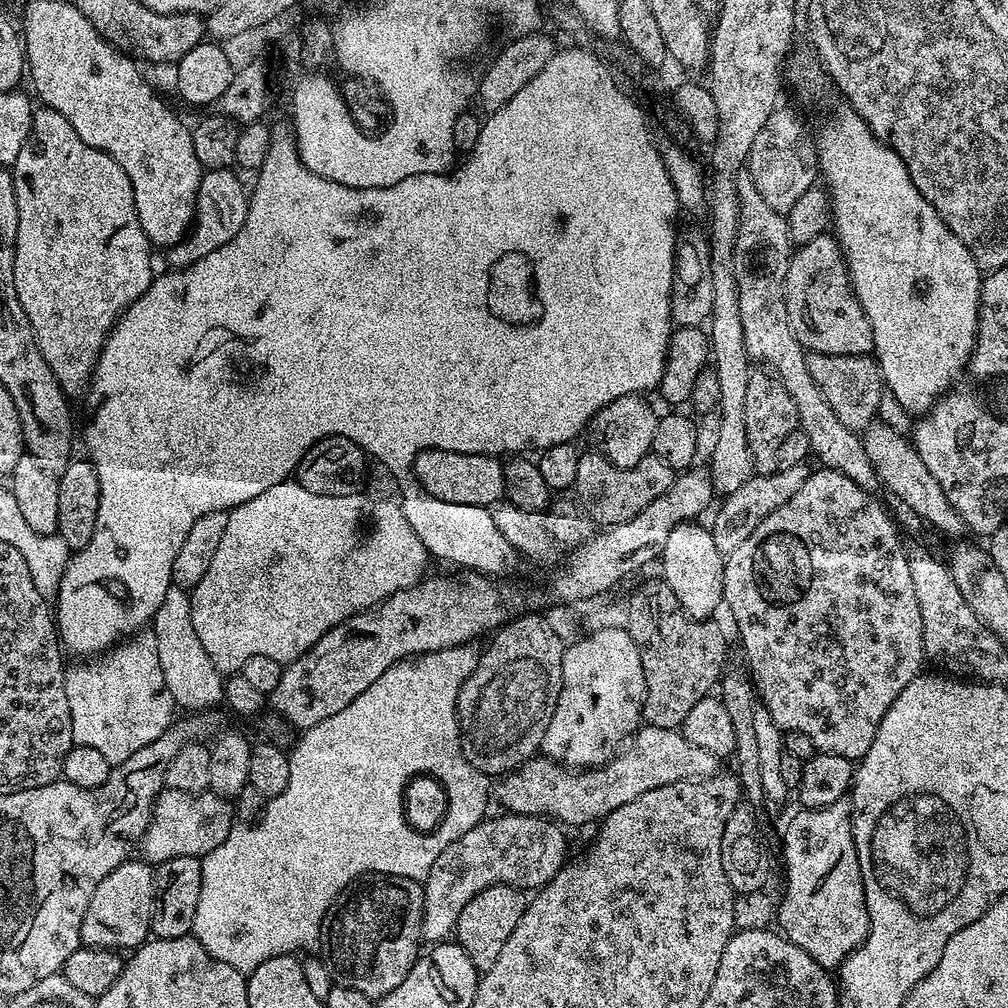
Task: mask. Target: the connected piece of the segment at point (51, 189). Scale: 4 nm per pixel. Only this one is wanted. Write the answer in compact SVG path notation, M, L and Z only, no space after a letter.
M37 107L32 114L32 125L30 134L26 142L22 142L22 150L18 150L18 158L11 164L10 171L14 182L14 198L18 202L18 234L16 235L16 249L14 250L14 290L18 290L18 302L22 302L22 310L26 310L26 318L34 330L34 338L38 342L38 350L42 350L42 358L54 370L54 378L58 378L60 389L69 398L85 395L86 389L92 383L92 370L96 366L96 360L100 356L100 351L104 348L104 342L109 332L112 331L117 320L129 306L152 285L154 271L152 272L152 251L153 245L148 239L148 235L142 230L142 222L138 222L138 210L134 206L134 186L130 186L130 178L126 178L126 170L110 158L102 150L82 142L58 114L58 110Z

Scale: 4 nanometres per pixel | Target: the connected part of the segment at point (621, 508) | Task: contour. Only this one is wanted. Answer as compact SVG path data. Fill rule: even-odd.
M595 450L585 451L578 462L578 478L574 485L575 495L585 513L600 526L621 524L634 514L646 510L654 498L666 494L674 479L674 470L657 456L647 454L637 465L616 468L605 456Z

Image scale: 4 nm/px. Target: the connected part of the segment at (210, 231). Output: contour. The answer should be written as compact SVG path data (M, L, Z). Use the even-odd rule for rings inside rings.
M223 168L207 170L201 175L196 195L196 215L192 218L192 226L183 240L167 249L169 269L189 268L194 262L198 262L198 258L206 258L210 250L226 246L226 242L230 242L230 238L234 238L234 234L242 230L248 213L249 193L246 191L246 184L244 188L243 182L235 174L237 175L232 168Z

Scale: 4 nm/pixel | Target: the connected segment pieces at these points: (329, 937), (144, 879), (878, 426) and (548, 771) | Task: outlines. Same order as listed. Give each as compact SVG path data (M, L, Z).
M380 872L353 880L343 892L338 893L330 910L324 915L322 959L333 981L342 988L362 990L362 994L374 1002L390 994L390 990L394 990L394 986L398 986L402 978L410 974L414 962L421 955L423 909L424 889L421 881L405 876L383 876Z
M129 858L98 882L98 890L94 890L94 898L90 898L90 906L86 906L86 916L82 918L80 939L90 948L135 950L149 939L153 910L153 865L140 858Z
M873 422L870 427L865 428L862 439L866 458L870 458L870 462L874 466L877 481L883 487L885 484L901 500L899 503L903 507L914 510L914 514L918 514L925 525L933 524L938 531L948 536L956 536L952 538L960 538L963 537L960 535L965 535L966 529L962 518L956 513L954 506L950 506L950 502L946 498L942 486L938 486L934 474L930 474L930 470L926 470L926 462L922 462L922 458L916 452L915 443L883 422Z
M644 726L627 741L623 751L598 768L573 770L547 758L527 760L503 777L504 784L497 788L495 785L494 796L500 799L504 807L501 809L518 816L551 818L564 826L595 825L618 810L618 806L626 806L638 794L646 794L646 790L658 790L658 786L685 780L708 780L717 775L719 764L722 764L721 757L691 744L683 731Z

